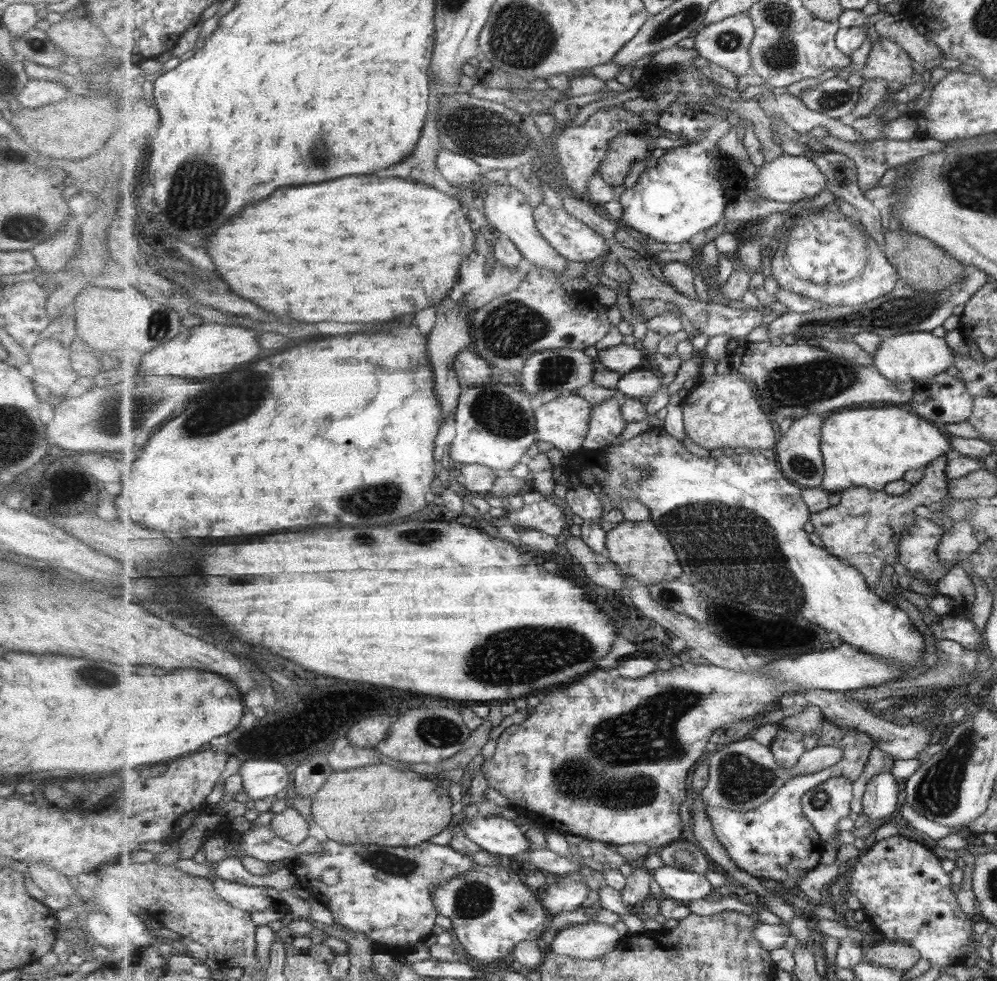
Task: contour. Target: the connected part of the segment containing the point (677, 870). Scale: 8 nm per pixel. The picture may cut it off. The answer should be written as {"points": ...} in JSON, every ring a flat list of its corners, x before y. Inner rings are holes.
{"points":[[664,864,653,870,652,874,667,899,689,904,692,900,710,899,718,894,703,874,697,874,687,867]]}

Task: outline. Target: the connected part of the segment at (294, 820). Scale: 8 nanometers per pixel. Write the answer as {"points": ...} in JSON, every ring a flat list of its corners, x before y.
{"points":[[290,806,275,813,269,825,279,838,290,844,301,844,309,837,309,823,303,818,303,814]]}

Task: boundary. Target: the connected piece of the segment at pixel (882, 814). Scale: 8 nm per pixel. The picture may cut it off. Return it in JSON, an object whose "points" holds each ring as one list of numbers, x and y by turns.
{"points":[[883,771,873,776,865,788,862,812,866,814,868,820,877,821,876,828,878,828,889,814,893,814,898,809,903,783,890,771]]}

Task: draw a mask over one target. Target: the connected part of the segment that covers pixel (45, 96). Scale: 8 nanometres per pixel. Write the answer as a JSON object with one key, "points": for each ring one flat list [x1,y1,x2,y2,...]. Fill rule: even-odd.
{"points":[[33,79,26,81,15,99,19,107,37,108,51,104,51,102,59,102,67,94,69,90,64,86,59,86,59,83,55,81]]}

